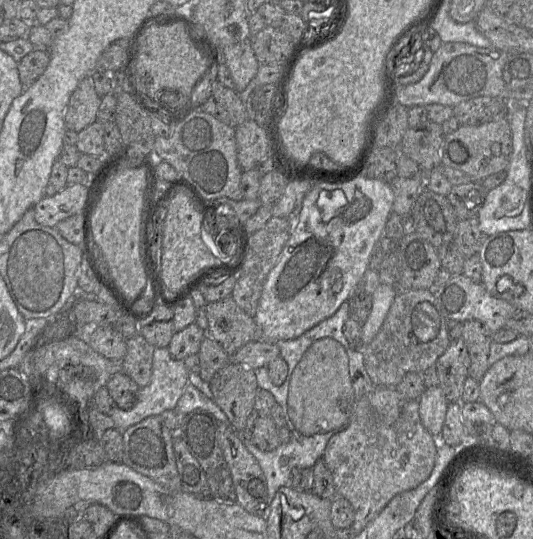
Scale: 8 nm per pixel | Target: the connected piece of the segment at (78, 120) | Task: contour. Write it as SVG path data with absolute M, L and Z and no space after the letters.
M84 78L72 93L65 110L65 128L77 134L96 121L101 102L94 89L93 78Z

